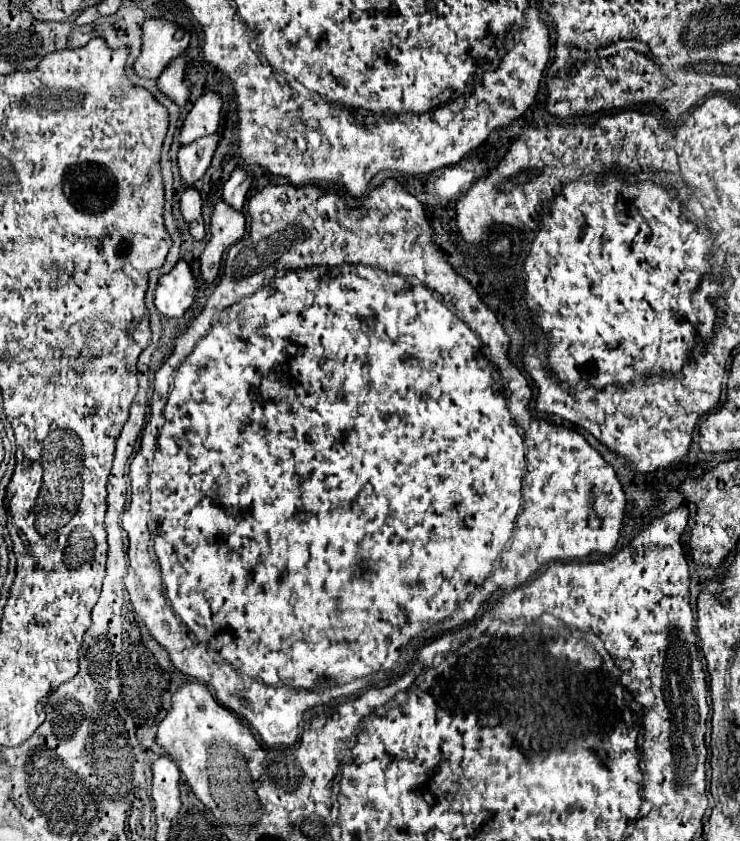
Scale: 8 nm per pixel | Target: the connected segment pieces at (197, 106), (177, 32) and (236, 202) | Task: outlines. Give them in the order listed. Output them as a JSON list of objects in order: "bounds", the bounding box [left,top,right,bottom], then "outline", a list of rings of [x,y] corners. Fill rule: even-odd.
[{"bounds":[179,92,223,144],"outline":[[[205,92],[193,104],[193,108],[191,108],[183,128],[181,128],[179,142],[191,144],[193,140],[197,140],[201,136],[215,134],[219,128],[219,120],[221,120],[221,108],[223,108],[221,96],[215,92]]]},{"bounds":[135,18,189,78],"outline":[[[149,18],[143,24],[143,50],[135,62],[139,76],[157,78],[167,62],[185,52],[189,46],[189,34],[175,22],[165,18]]]},{"bounds":[223,166,253,210],"outline":[[[237,166],[231,174],[231,178],[225,182],[223,186],[223,200],[227,204],[231,204],[233,208],[241,210],[243,204],[245,204],[245,198],[247,198],[247,192],[251,188],[251,182],[253,182],[253,176],[249,170]]]}]

